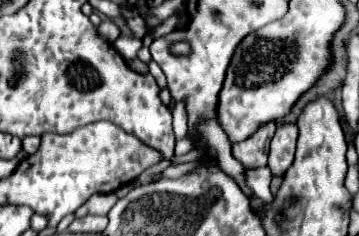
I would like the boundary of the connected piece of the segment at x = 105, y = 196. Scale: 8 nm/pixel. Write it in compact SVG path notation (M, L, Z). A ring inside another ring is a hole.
M96 193L82 207L76 209L74 217L84 217L84 215L90 215L90 213L92 215L106 215L114 203L116 203L114 193Z

